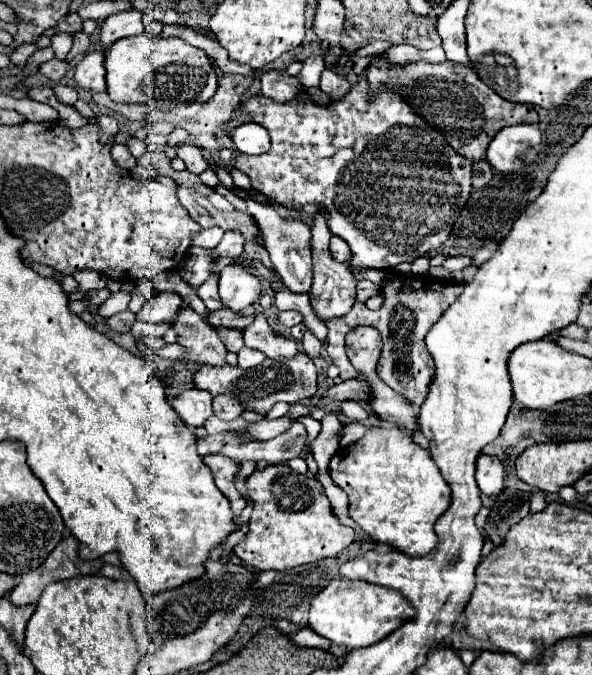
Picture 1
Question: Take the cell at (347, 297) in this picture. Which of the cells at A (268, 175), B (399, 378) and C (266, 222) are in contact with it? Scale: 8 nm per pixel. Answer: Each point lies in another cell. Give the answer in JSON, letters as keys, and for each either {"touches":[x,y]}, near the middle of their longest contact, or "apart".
{"A":{"touches":[326,219]},"B":{"touches":[343,314]},"C":{"touches":[311,259]}}

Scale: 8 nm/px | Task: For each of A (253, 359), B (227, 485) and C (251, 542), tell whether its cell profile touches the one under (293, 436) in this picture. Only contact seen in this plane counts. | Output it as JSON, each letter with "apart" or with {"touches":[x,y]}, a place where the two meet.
{"A":"apart","B":{"touches":[223,455]},"C":{"touches":[278,463]}}

